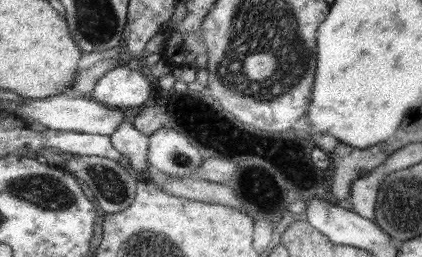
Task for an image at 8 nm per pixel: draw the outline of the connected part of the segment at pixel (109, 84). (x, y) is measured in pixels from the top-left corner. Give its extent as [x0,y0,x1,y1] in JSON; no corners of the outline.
[90,65,150,109]

